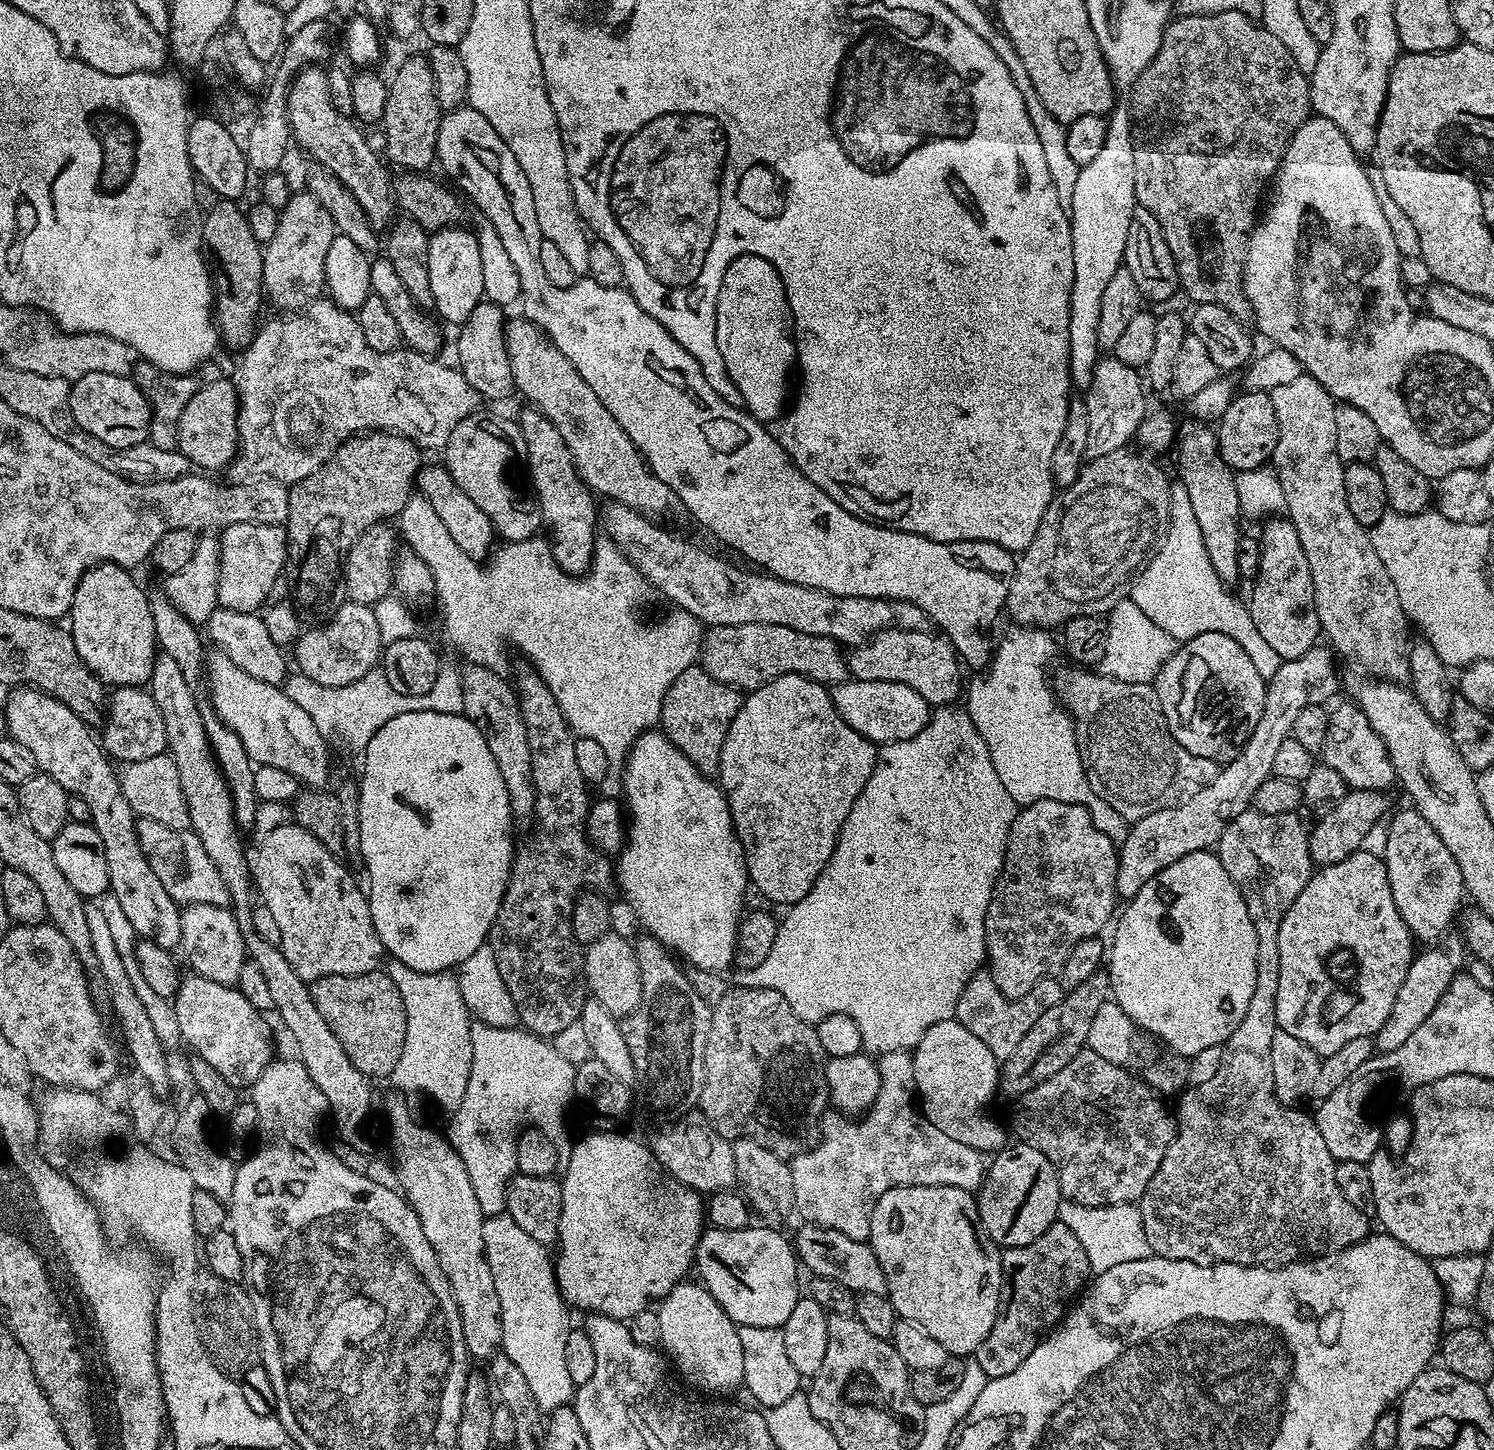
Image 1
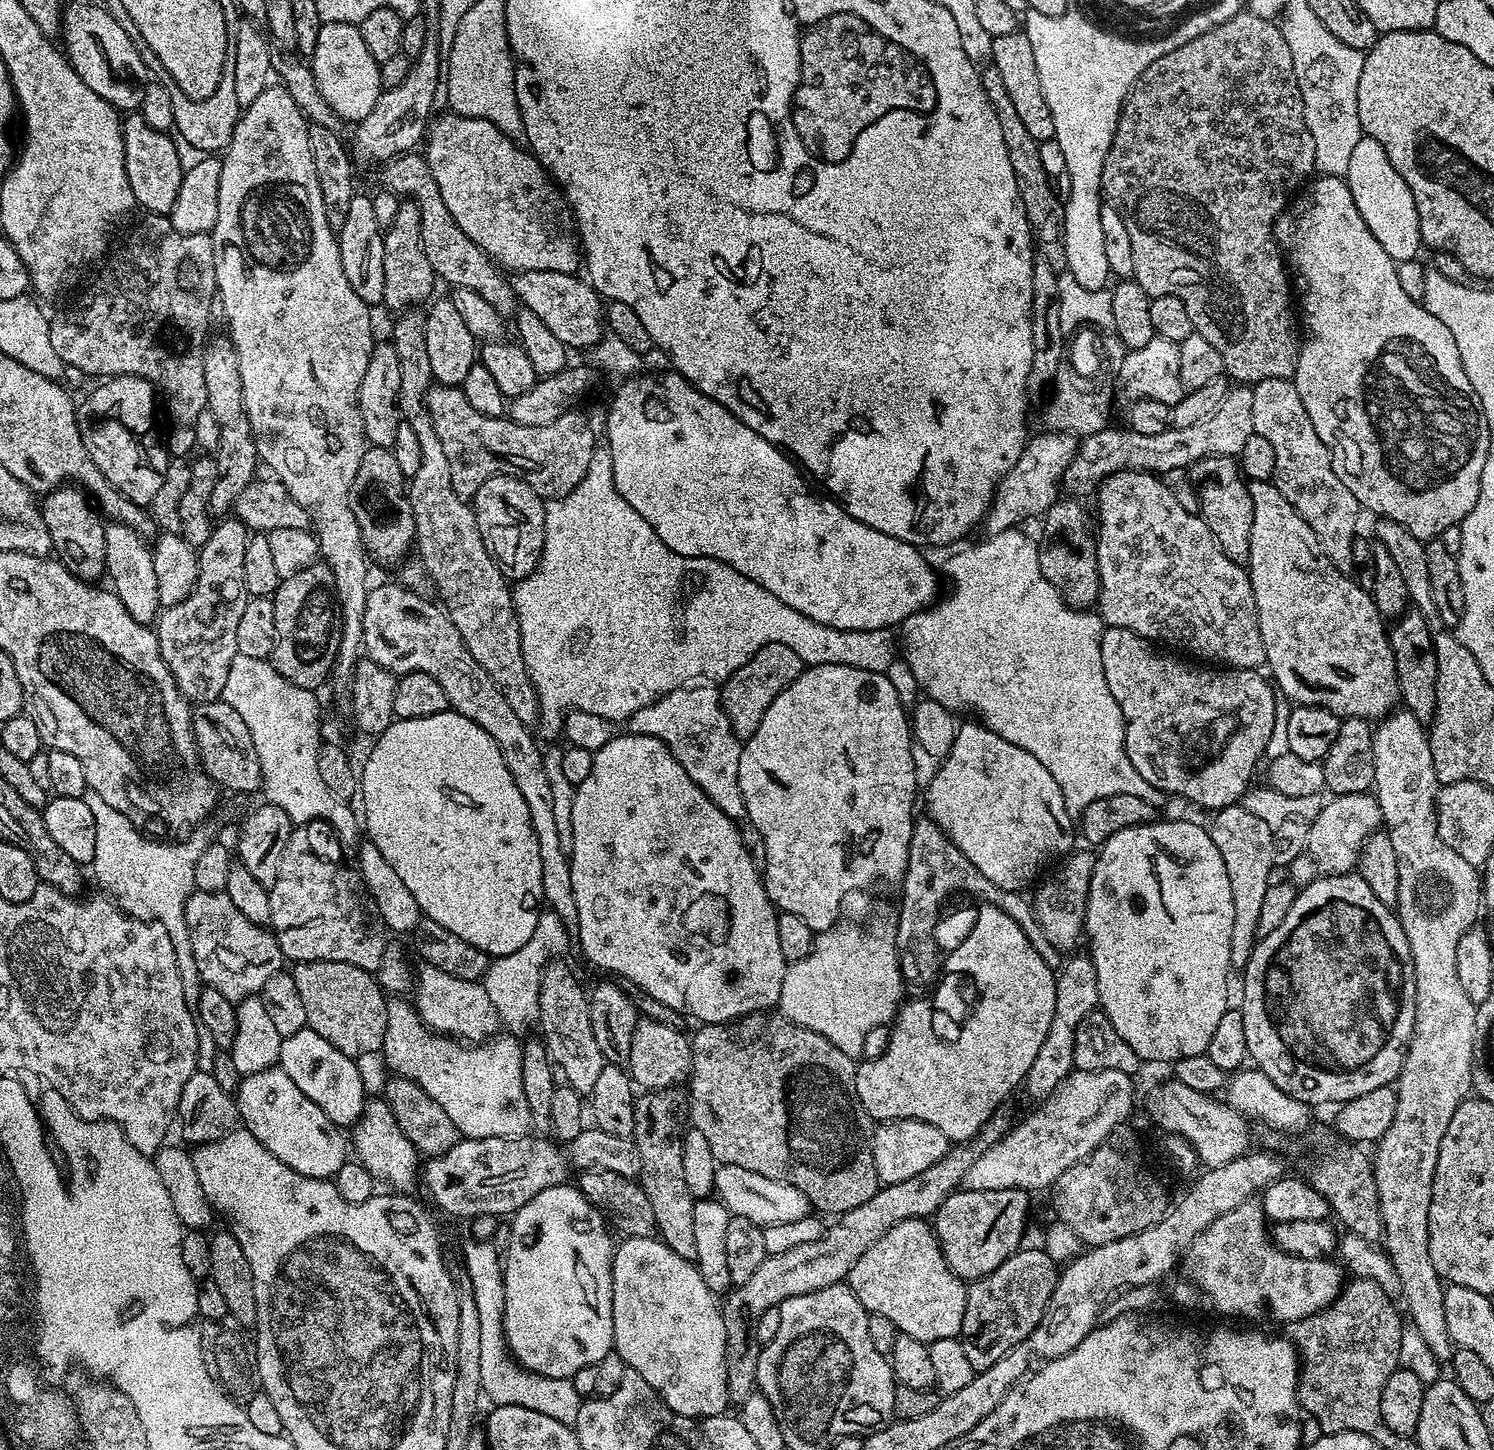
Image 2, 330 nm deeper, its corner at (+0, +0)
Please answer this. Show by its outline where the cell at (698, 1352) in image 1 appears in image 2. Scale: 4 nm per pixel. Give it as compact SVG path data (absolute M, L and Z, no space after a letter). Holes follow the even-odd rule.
M655 1235L621 1239L612 1254L612 1317L614 1351L631 1371L642 1374L650 1382L674 1414L703 1418L723 1416L729 1411L724 1313L693 1261L674 1254Z

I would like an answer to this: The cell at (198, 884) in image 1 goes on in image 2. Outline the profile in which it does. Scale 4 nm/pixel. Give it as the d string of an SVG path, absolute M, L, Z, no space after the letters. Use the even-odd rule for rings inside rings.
M194 890L188 896L184 917L190 930L190 951L197 974L207 987L226 994L233 1002L257 995L266 979L283 969L284 959L275 935L263 925L252 924L224 891Z

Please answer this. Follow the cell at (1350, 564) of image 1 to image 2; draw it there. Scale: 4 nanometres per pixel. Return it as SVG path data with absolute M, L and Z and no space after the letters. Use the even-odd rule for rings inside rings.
M1270 378L1255 384L1252 393L1254 394L1252 431L1255 435L1266 438L1266 442L1270 442L1274 446L1276 488L1282 494L1282 498L1286 498L1286 502L1290 502L1294 506L1294 510L1298 510L1298 514L1308 523L1310 530L1314 530L1326 558L1330 558L1333 566L1343 572L1351 573L1354 568L1352 541L1358 536L1356 519L1362 515L1362 509L1360 503L1354 498L1354 494L1350 494L1350 490L1346 490L1342 478L1338 478L1338 474L1334 474L1330 450L1322 442L1322 438L1318 438L1318 430L1314 430L1314 422L1310 422L1310 414L1306 414L1306 406L1302 406L1302 398L1298 398L1295 383L1292 380Z

